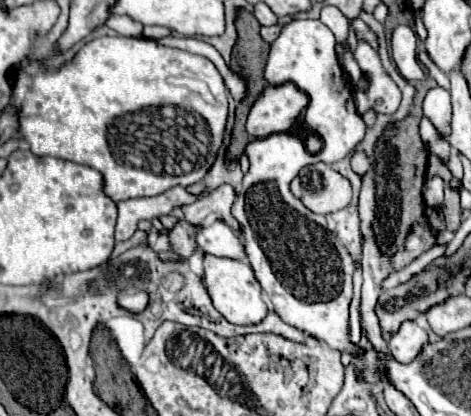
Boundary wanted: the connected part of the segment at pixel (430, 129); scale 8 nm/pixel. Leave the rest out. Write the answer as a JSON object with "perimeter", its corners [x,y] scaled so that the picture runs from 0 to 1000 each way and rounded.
{"perimeter":[[[900,284],[896,298],[892,298],[892,322],[896,322],[896,337],[904,346],[904,356],[934,380],[934,389],[947,399],[951,394],[951,375],[955,375],[955,346],[930,322],[930,313]]]}

